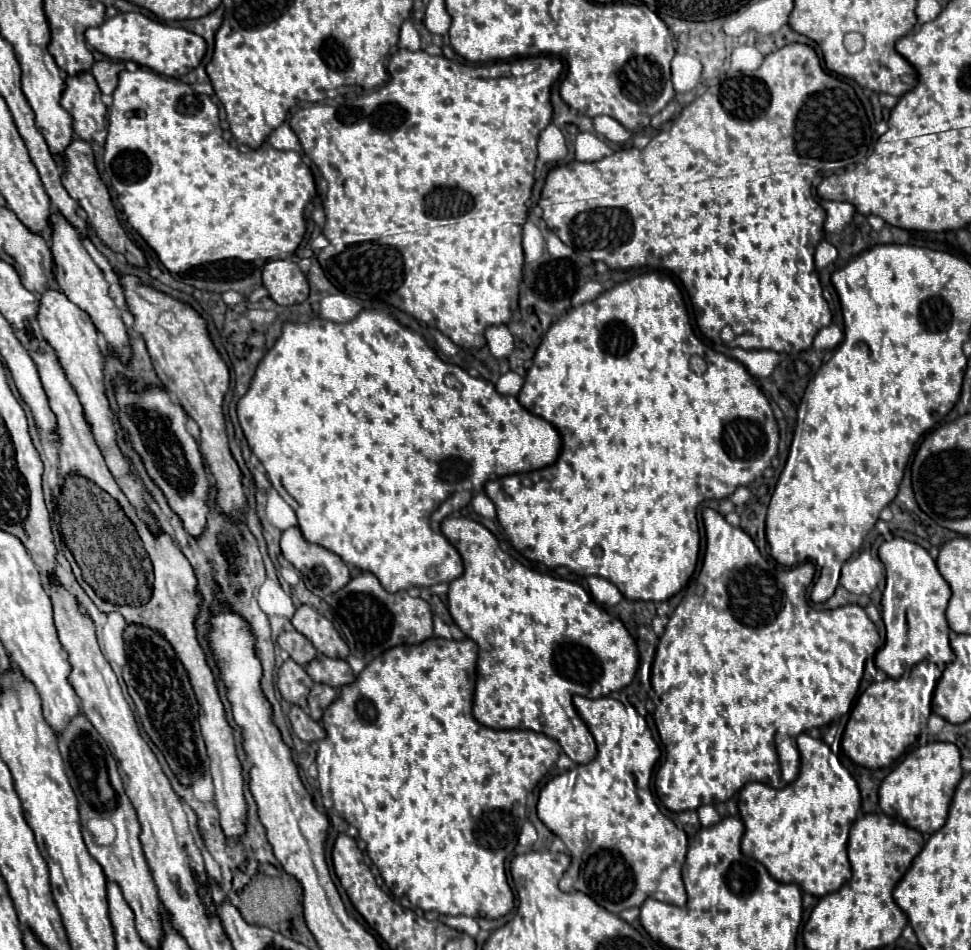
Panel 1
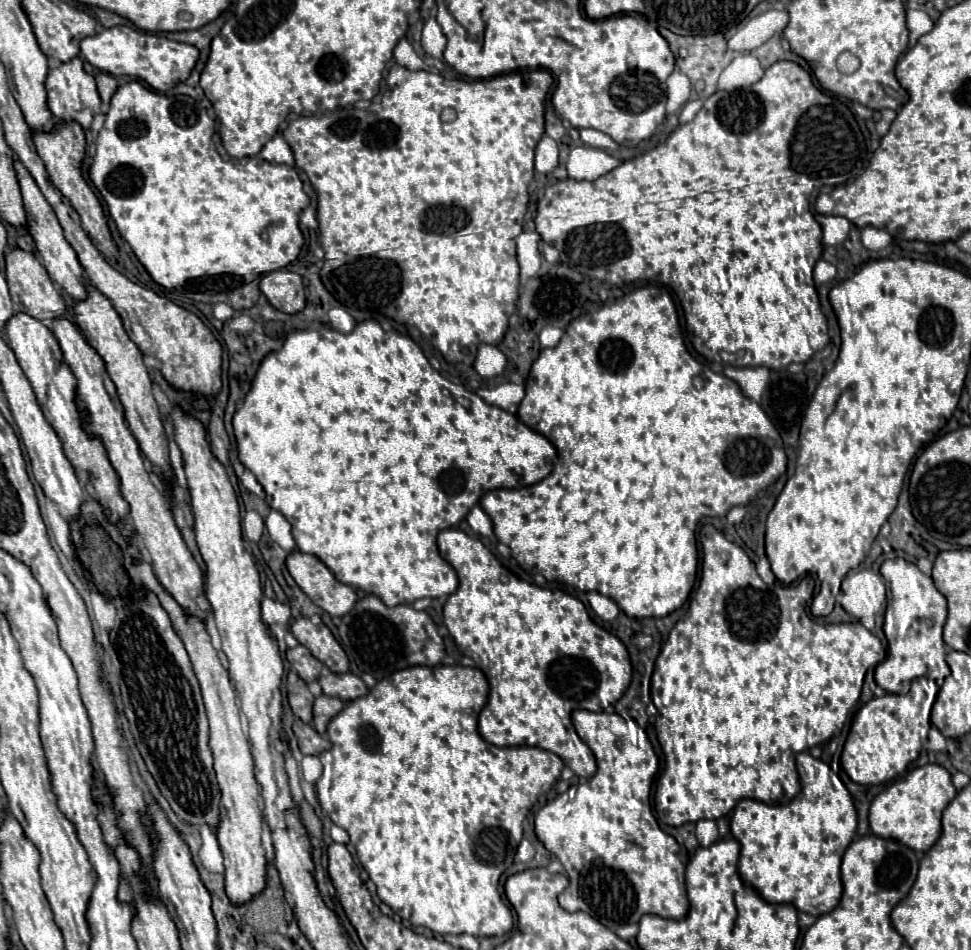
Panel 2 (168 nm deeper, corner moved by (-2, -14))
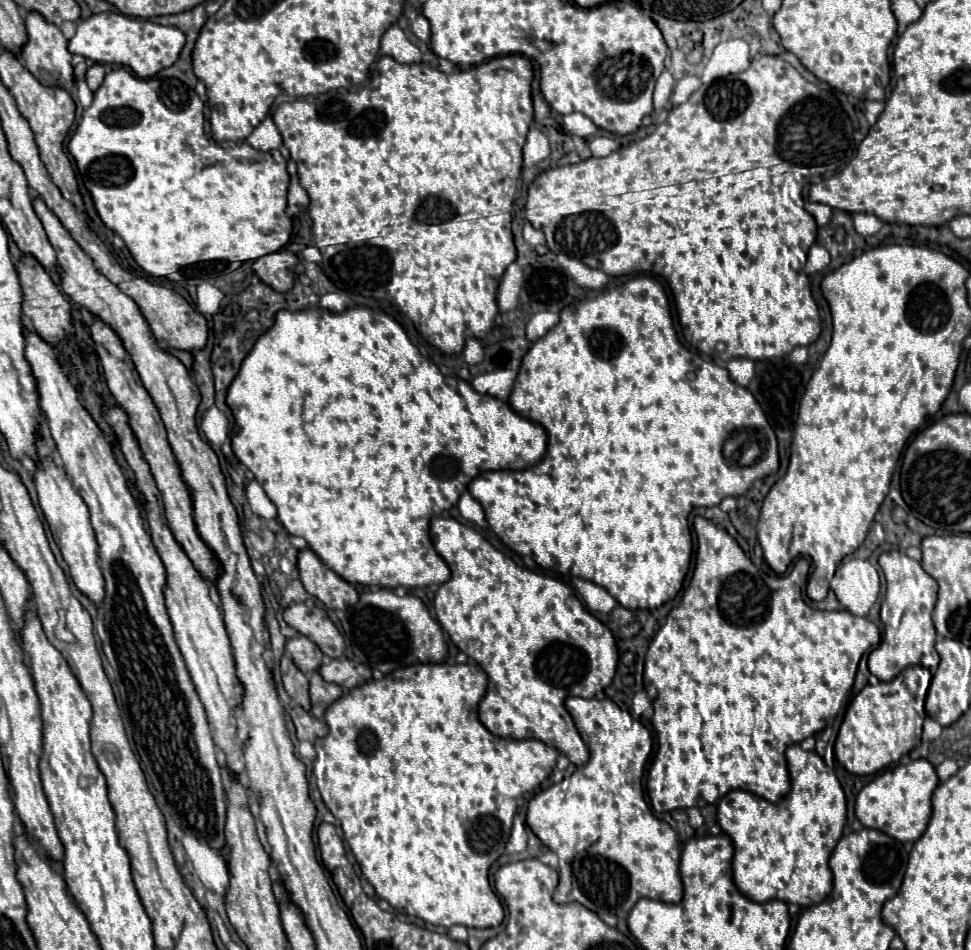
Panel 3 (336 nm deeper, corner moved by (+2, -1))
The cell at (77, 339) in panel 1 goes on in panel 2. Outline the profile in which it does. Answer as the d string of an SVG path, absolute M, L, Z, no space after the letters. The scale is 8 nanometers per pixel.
M66 318L54 320L54 334L64 352L66 364L72 368L72 374L76 376L78 404L80 404L80 408L84 408L88 412L86 428L92 434L100 436L100 440L104 442L104 446L108 450L110 464L114 466L116 474L120 476L120 492L130 504L132 526L138 532L140 546L146 548L146 558L152 562L156 578L160 580L164 590L182 606L182 610L188 616L196 616L198 620L206 622L206 614L196 604L196 596L204 590L204 574L182 540L182 534L174 522L168 498L158 492L158 488L150 480L150 474L144 468L140 446L124 422L124 408L118 400L116 386L112 384L102 358L90 348L90 344L84 340L84 336L78 332L78 328L74 324L70 324Z

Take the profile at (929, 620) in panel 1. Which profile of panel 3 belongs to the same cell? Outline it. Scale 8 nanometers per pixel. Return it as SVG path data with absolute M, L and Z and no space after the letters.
M898 549L886 551L878 559L886 579L886 597L888 606L882 601L880 620L883 634L880 645L868 656L868 668L872 675L880 681L892 681L900 675L902 669L910 665L922 665L936 671L940 663L940 655L934 649L936 643L936 629L932 623L932 611L938 597L938 583L922 569L922 565L908 555L900 553Z

